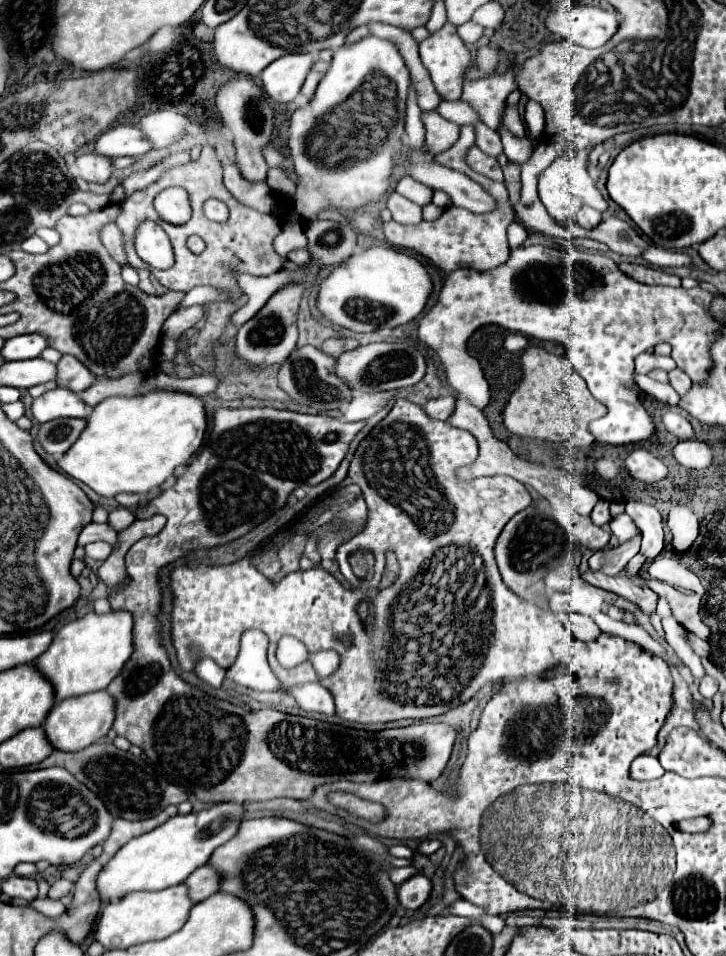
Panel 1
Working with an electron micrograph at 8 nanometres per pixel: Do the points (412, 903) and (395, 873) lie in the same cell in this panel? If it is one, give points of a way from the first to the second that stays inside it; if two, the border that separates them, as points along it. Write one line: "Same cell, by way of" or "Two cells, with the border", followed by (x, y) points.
Two cells, with the border (397, 887), (418, 873)

